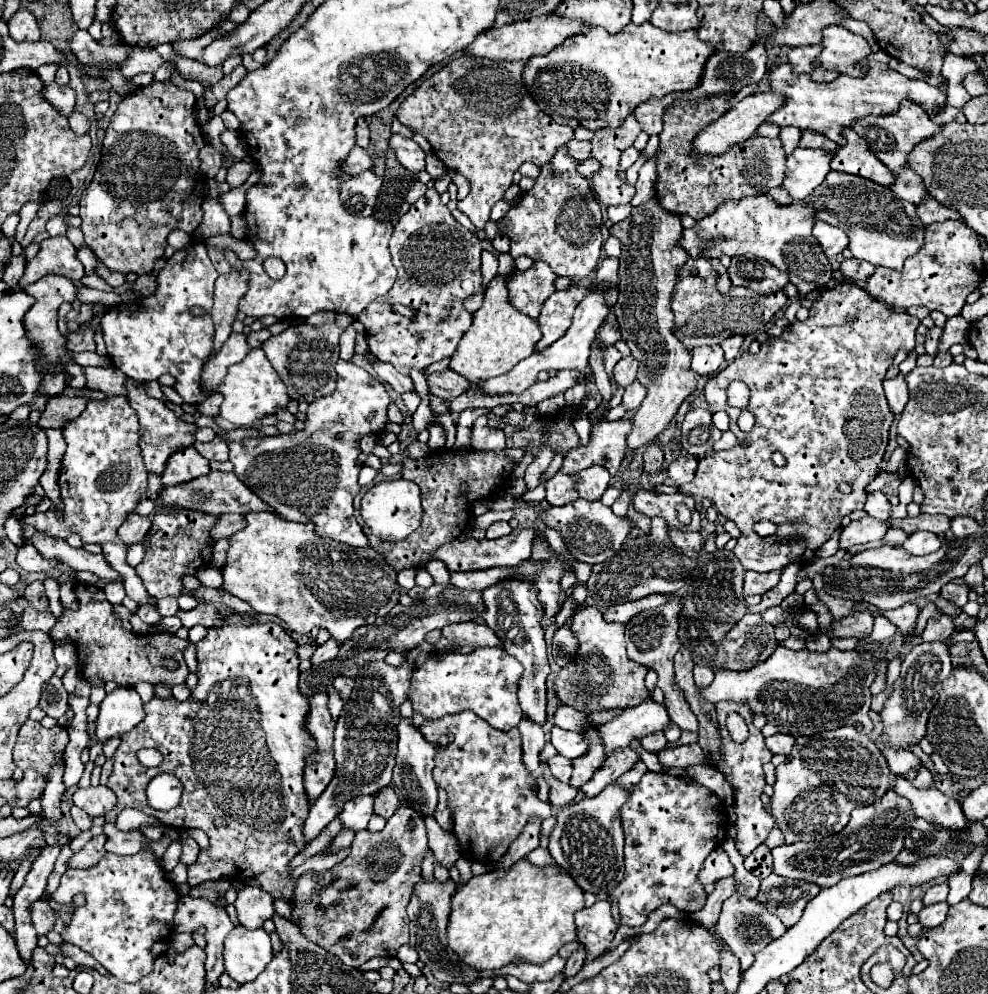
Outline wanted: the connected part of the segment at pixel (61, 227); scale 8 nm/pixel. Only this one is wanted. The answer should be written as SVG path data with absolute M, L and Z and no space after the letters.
M54 215L50 221L48 221L48 225L46 225L46 231L52 235L52 237L56 237L56 235L64 235L66 233L66 223L64 223L64 219L62 219L62 215Z

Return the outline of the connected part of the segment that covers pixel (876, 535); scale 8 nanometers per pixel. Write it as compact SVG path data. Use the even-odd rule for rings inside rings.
M872 517L852 521L848 527L840 529L840 549L850 549L852 545L878 543L882 541L886 531L888 531L886 521L878 521Z

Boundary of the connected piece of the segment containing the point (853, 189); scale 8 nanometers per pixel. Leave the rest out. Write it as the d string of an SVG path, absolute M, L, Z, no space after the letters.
M830 171L826 179L806 197L806 203L814 207L814 219L846 231L850 239L850 253L872 265L882 265L900 271L904 261L922 247L922 221L918 219L914 205L898 199L888 187L872 183L850 173Z

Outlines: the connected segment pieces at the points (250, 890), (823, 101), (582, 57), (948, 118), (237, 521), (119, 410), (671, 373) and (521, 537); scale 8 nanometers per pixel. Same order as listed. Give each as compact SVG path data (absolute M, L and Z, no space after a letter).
M246 885L244 889L240 889L234 901L240 925L244 925L246 929L262 927L262 923L274 915L272 901L272 895L262 891L260 887Z
M870 61L870 65L866 65L866 73L860 77L850 77L842 73L830 83L814 83L808 79L808 75L794 75L792 67L786 63L786 65L778 65L776 69L770 69L768 81L770 81L770 89L784 97L784 105L768 117L768 123L774 123L778 127L792 125L798 127L800 131L810 129L828 137L838 145L844 143L842 129L850 127L854 119L866 115L892 113L898 109L904 97L912 99L926 111L940 111L946 105L946 93L942 93L938 87L926 85L924 81L908 79L898 71L890 69L886 63L878 63L878 61Z
M630 23L620 33L608 33L602 27L590 27L590 31L582 35L568 37L562 45L558 45L548 55L530 57L522 69L522 83L528 89L530 97L536 105L550 115L560 125L570 125L572 129L584 127L590 131L602 127L618 127L628 111L634 111L640 103L650 97L662 97L672 91L686 91L698 85L702 67L710 57L712 47L698 39L696 31L684 33L666 33L652 23L634 25Z
M947 105L943 111L939 114L929 115L929 118L936 124L945 125L946 123L950 123L952 121L957 121L959 123L965 123L966 117L962 110L959 110Z
M218 515L218 521L216 525L210 529L210 535L212 539L224 539L224 537L230 537L234 531L240 531L242 529L242 515Z
M122 395L88 401L82 415L64 427L64 439L68 443L62 459L62 467L66 467L66 471L62 469L58 479L60 501L64 507L56 509L52 505L46 513L36 511L32 515L24 515L20 519L20 527L58 539L80 535L82 543L98 543L106 561L124 577L126 595L142 605L150 595L146 593L142 579L138 579L136 569L126 561L126 545L116 535L122 521L136 509L148 489L148 471L140 453L138 415Z
M650 199L638 207L632 209L632 213L612 225L610 235L618 237L622 243L622 255L620 255L620 297L614 305L614 315L620 323L620 333L626 339L634 359L640 363L638 367L638 383L642 383L646 387L646 399L642 401L642 405L638 407L638 411L632 417L632 431L626 437L628 449L640 449L650 445L672 421L672 417L676 415L680 403L696 389L696 381L698 375L694 375L694 371L690 371L690 351L686 351L682 347L682 343L678 343L678 339L674 339L672 335L672 311L670 311L670 295L674 289L674 279L676 279L676 269L682 267L682 263L686 263L688 253L684 251L684 247L680 247L680 239L682 239L682 223L680 223L680 215L674 215L670 211L664 211L664 207L660 205L658 199Z
M530 527L530 529L522 529L520 533L514 531L514 533L506 535L506 537L498 537L498 539L490 539L490 541L488 539L476 541L472 537L466 539L466 541L454 539L452 543L446 543L438 551L434 551L434 557L444 561L450 571L476 571L476 569L490 569L490 567L516 567L522 561L530 559L536 537L538 537L538 531L534 527Z

